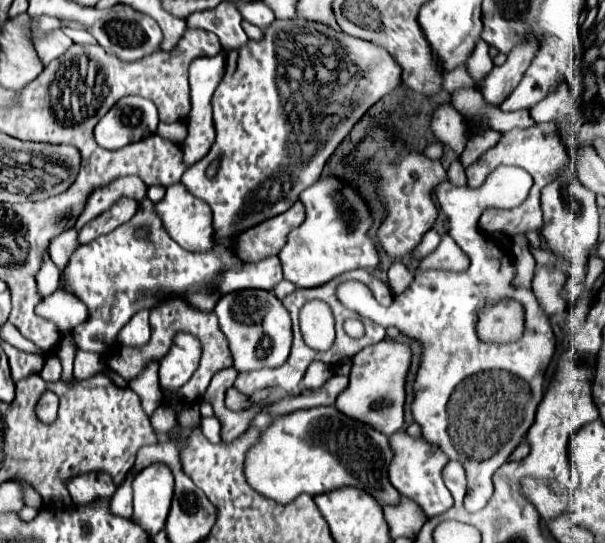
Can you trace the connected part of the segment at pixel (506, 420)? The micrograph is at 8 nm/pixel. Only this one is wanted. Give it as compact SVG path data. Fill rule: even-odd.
M500 166L486 178L486 182L478 190L470 190L468 186L456 186L448 180L440 182L434 190L440 210L448 216L448 234L456 240L462 252L470 258L470 266L464 272L450 270L416 270L414 280L408 288L398 294L392 306L378 306L372 292L362 282L344 282L338 286L338 300L358 312L360 316L370 316L370 320L380 326L396 326L402 334L422 340L422 366L416 376L416 396L412 402L412 416L422 426L422 436L438 446L450 460L462 460L462 466L468 476L468 494L464 498L464 508L468 512L482 510L492 494L492 474L508 460L512 450L524 440L528 428L534 424L536 410L544 398L544 372L554 354L554 332L550 320L538 310L538 302L534 302L534 294L530 288L512 286L516 278L516 266L510 254L510 246L494 240L490 234L484 234L478 228L478 218L482 210L490 206L498 208L514 208L528 196L532 186L532 178L526 170L518 166ZM500 300L516 300L524 306L524 334L516 342L482 342L476 332L478 314L486 308L492 308Z

